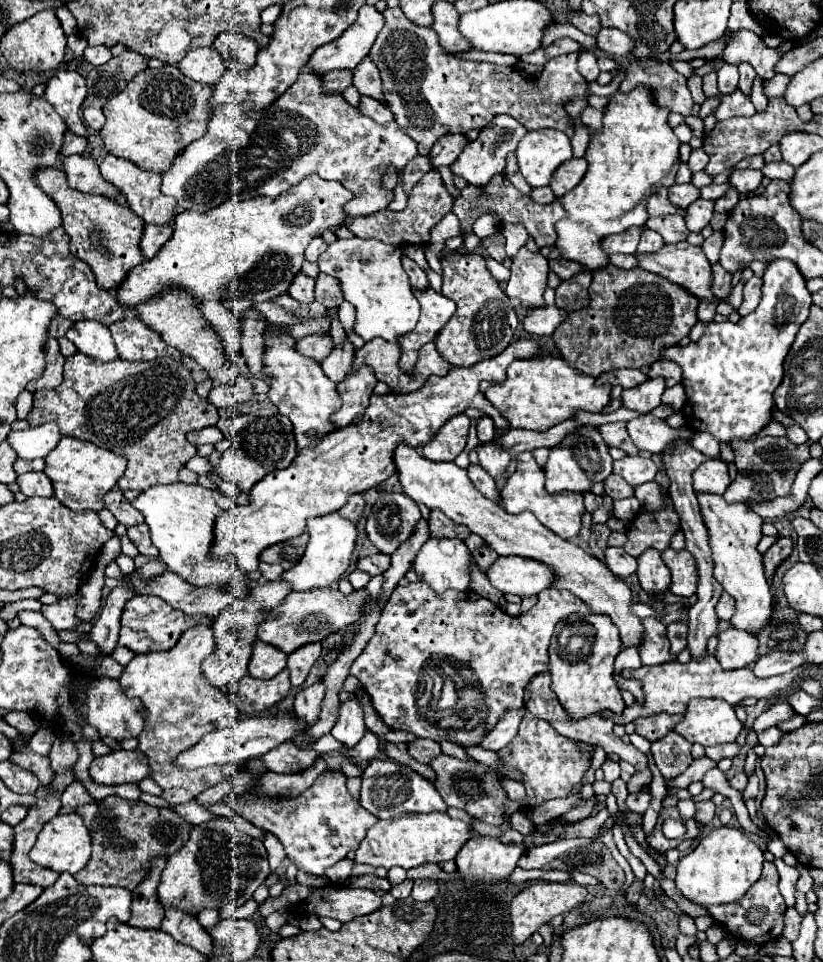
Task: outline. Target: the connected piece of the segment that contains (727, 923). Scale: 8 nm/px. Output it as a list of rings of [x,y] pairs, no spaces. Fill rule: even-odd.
[[[764,863],[762,877],[754,887],[746,891],[746,895],[740,901],[726,903],[726,905],[710,905],[706,911],[712,915],[712,919],[724,927],[726,933],[730,933],[736,939],[744,939],[750,943],[766,943],[770,939],[776,939],[782,935],[782,919],[786,911],[784,897],[778,891],[778,871],[774,863]]]

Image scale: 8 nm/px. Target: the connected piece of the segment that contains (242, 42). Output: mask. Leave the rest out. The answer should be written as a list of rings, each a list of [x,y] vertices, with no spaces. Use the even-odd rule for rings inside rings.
[[[232,31],[220,33],[214,41],[214,49],[222,55],[224,65],[230,71],[246,71],[248,67],[254,67],[256,53],[260,51],[256,41]]]

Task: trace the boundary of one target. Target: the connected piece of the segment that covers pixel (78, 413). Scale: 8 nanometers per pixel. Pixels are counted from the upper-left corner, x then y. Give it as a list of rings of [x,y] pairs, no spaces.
[[[76,351],[74,355],[66,357],[64,381],[56,389],[44,389],[34,393],[34,407],[28,413],[26,421],[30,423],[30,427],[54,421],[60,425],[62,435],[76,437],[80,441],[90,441],[98,447],[110,449],[126,457],[128,469],[124,477],[118,481],[118,487],[122,491],[146,491],[148,487],[160,483],[178,481],[178,471],[196,455],[196,447],[186,441],[186,433],[216,425],[218,409],[210,407],[210,403],[202,401],[196,395],[190,369],[182,361],[176,361],[172,357],[158,357],[154,361],[140,363],[128,363],[122,359],[104,363]]]

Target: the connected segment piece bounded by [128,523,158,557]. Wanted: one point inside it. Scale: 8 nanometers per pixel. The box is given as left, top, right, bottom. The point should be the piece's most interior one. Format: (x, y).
(139, 535)

